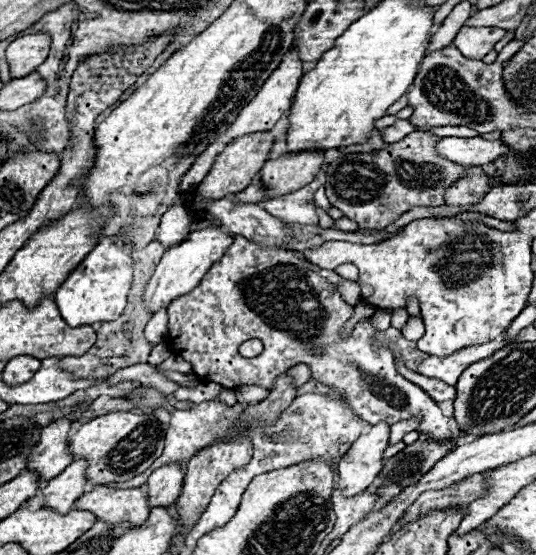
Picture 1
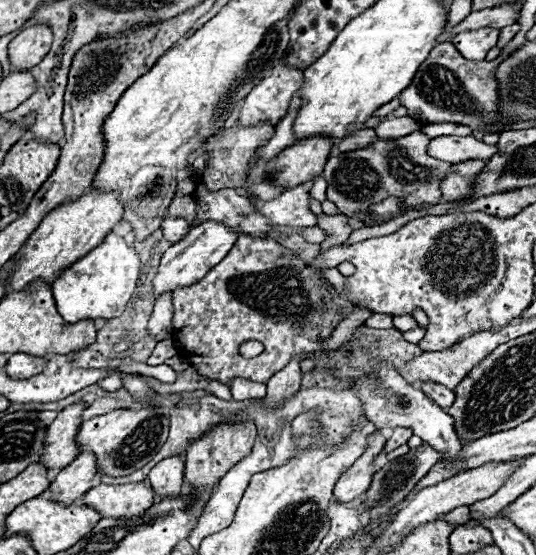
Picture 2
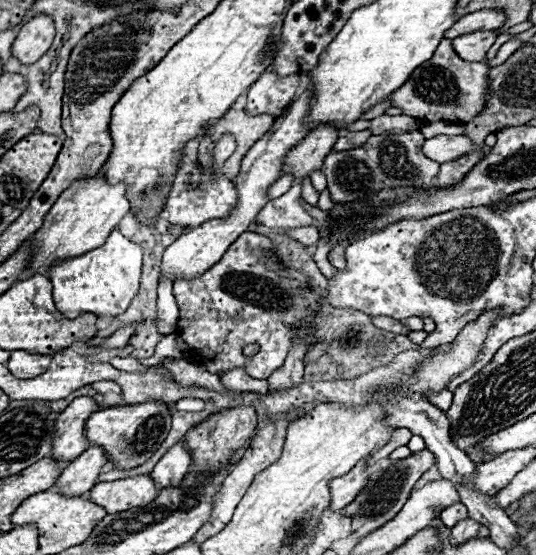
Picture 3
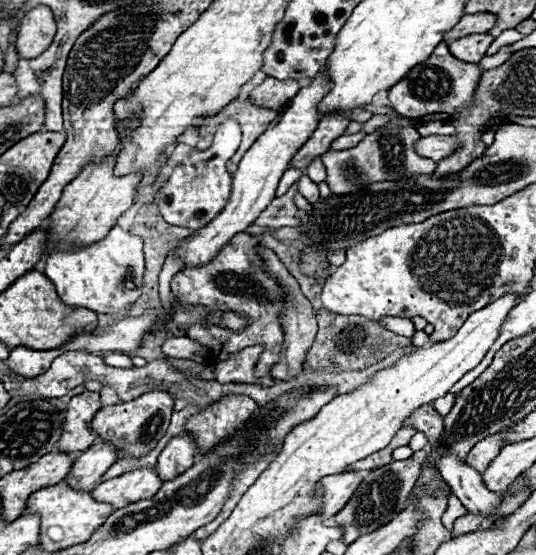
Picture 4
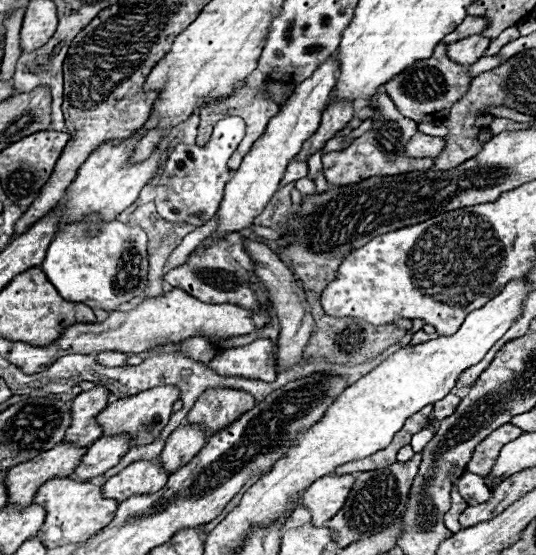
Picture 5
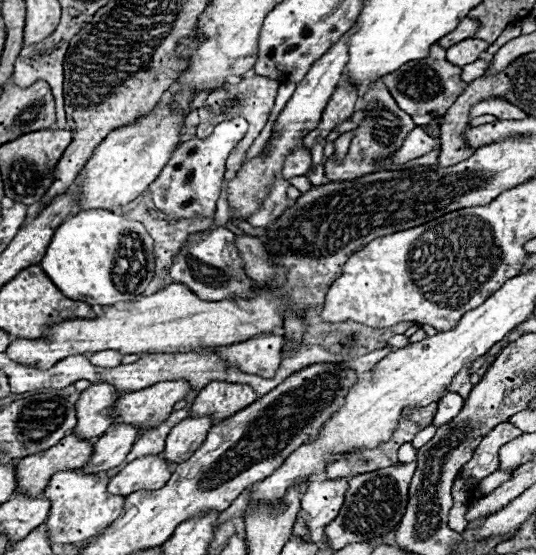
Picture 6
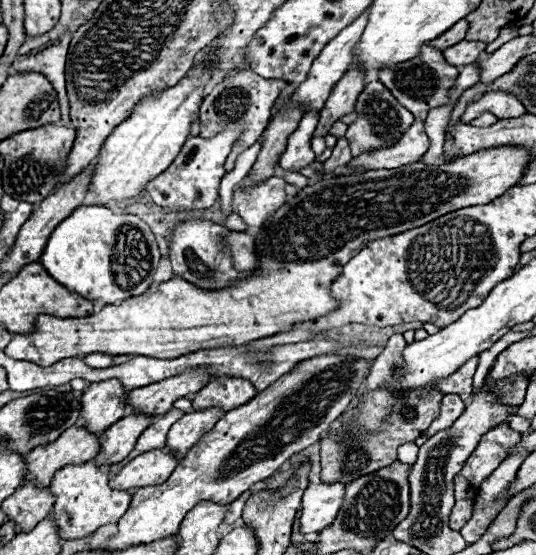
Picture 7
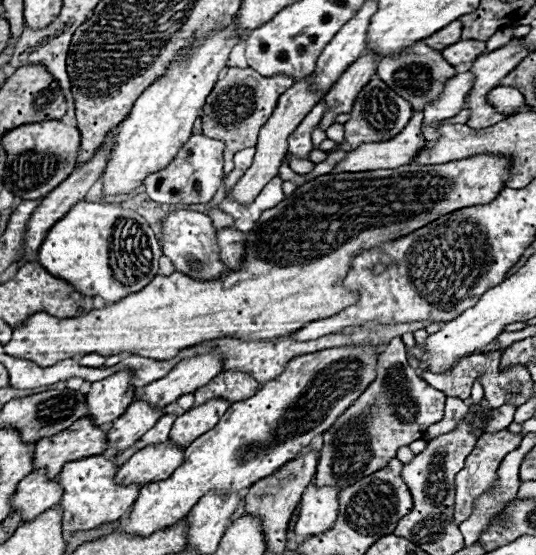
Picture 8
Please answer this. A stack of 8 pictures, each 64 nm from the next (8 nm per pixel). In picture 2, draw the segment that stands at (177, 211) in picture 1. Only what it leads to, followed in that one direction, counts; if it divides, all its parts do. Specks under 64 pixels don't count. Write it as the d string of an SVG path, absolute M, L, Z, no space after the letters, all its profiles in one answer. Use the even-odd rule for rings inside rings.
M166 216L162 222L162 230L164 230L164 238L170 242L176 242L178 238L184 236L184 232L188 232L190 224L184 218L170 218Z

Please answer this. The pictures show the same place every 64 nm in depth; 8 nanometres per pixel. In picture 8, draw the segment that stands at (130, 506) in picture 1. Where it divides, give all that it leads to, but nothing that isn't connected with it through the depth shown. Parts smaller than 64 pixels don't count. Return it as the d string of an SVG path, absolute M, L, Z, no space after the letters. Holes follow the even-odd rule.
M168 442L138 450L116 474L118 484L148 484L168 478L184 460L184 448Z

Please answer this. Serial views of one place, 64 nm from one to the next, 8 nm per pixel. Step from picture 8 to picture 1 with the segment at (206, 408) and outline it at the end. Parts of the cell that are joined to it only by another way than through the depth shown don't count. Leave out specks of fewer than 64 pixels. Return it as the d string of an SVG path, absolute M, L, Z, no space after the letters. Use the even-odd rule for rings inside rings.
M176 462L164 464L156 468L148 478L148 504L154 506L170 506L182 492L184 472Z

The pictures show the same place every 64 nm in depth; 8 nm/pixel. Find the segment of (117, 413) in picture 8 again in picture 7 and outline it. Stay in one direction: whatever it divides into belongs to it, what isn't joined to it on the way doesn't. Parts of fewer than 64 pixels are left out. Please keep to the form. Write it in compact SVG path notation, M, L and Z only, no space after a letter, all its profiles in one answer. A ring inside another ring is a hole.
M120 380L92 382L82 394L82 418L90 432L104 432L112 422L124 416L126 390Z

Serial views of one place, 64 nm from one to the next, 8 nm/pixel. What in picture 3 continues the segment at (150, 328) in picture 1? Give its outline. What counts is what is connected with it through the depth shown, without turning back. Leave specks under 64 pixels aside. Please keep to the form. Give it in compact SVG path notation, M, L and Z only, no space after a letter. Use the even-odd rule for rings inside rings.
M162 278L158 284L156 326L162 334L172 334L172 332L176 332L176 320L178 320L178 306L172 296L172 280Z

